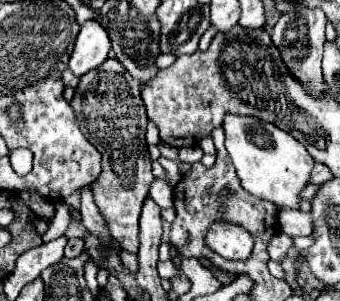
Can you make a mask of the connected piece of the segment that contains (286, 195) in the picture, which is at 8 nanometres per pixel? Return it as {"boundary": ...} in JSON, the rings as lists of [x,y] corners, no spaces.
{"boundary":[[[227,115],[223,121],[223,129],[225,147],[237,169],[243,189],[257,199],[275,203],[277,207],[299,209],[301,191],[307,187],[311,171],[315,167],[315,161],[313,157],[309,157],[305,145],[299,145],[301,141],[295,141],[291,133],[285,133],[277,125],[255,117]]]}

